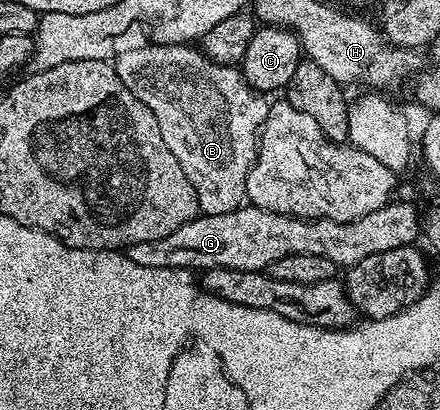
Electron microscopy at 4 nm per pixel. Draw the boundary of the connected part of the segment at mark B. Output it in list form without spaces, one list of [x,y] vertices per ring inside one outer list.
[[[147,44],[142,50],[129,50],[117,56],[114,67],[118,78],[152,111],[166,142],[166,150],[178,158],[182,174],[190,178],[203,215],[226,214],[245,203],[246,178],[256,161],[260,133],[268,117],[269,101],[244,81],[244,73],[231,64],[211,60],[199,47],[187,44]]]

